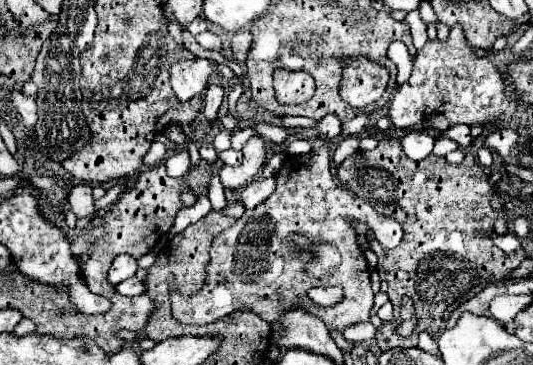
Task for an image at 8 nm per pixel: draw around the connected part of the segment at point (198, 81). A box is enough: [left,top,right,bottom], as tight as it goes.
[171,59,242,101]

